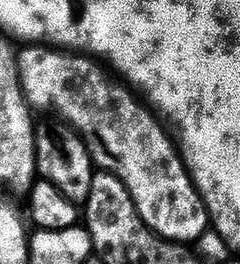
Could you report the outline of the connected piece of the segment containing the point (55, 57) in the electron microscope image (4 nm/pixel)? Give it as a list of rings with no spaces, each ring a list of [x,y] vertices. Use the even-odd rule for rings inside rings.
[[[52,46],[22,47],[17,54],[17,65],[21,71],[21,87],[24,88],[30,105],[38,113],[54,112],[55,115],[62,116],[66,120],[64,123],[84,140],[94,165],[100,171],[118,176],[128,191],[131,191],[131,186],[128,186],[131,182],[139,184],[135,186],[139,190],[137,196],[145,198],[147,202],[159,198],[159,194],[165,200],[169,196],[177,200],[179,176],[179,222],[157,222],[157,233],[163,239],[188,245],[193,242],[189,240],[197,240],[205,231],[210,231],[209,212],[189,177],[189,171],[185,168],[177,170],[175,160],[171,158],[163,158],[163,164],[159,158],[139,158],[159,154],[173,156],[179,149],[166,125],[124,83],[114,79],[96,59]],[[149,140],[155,140],[155,146]],[[169,164],[173,164],[173,168],[169,168]]]

